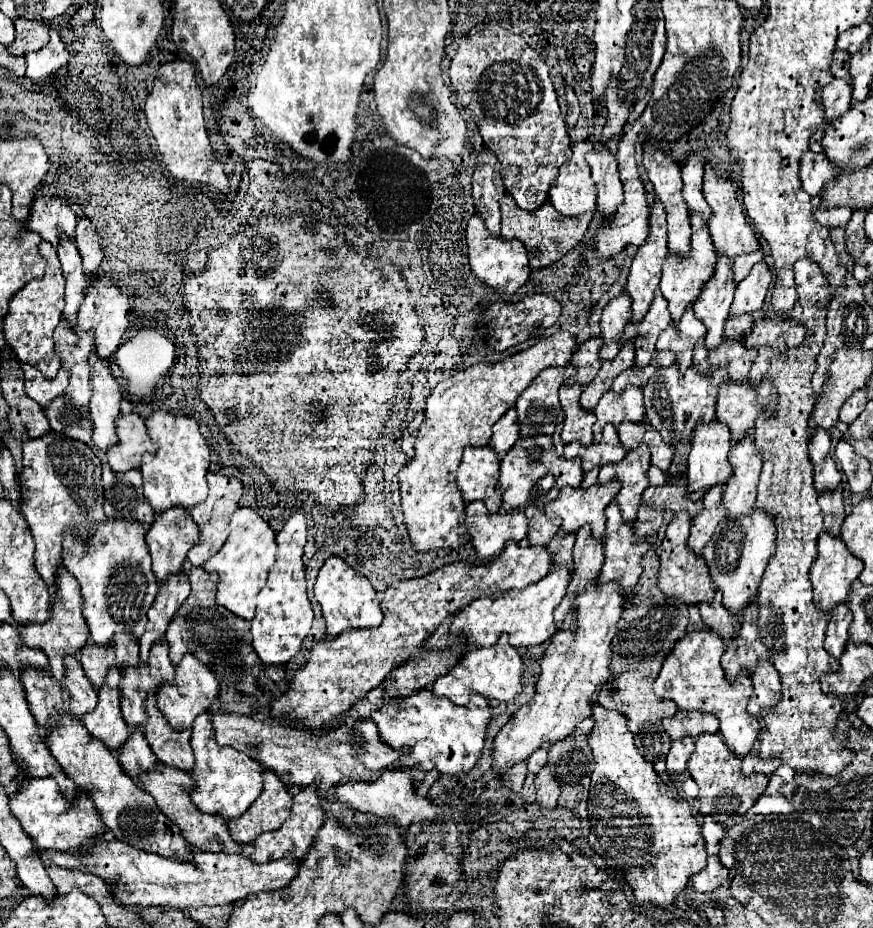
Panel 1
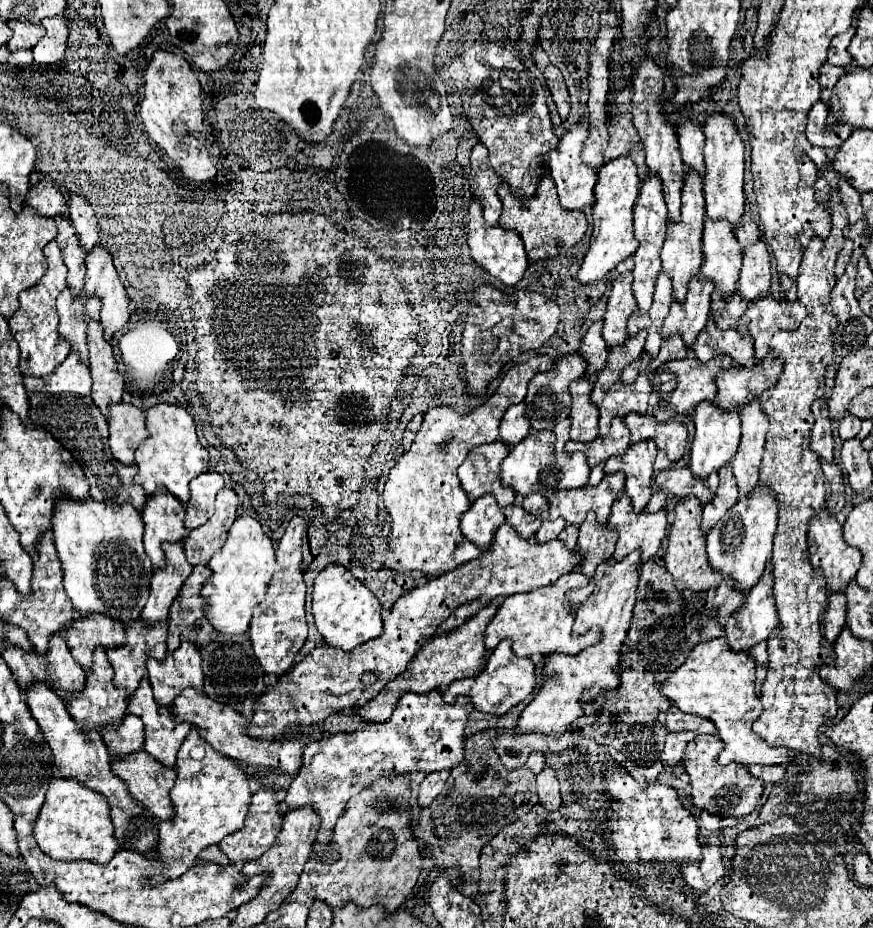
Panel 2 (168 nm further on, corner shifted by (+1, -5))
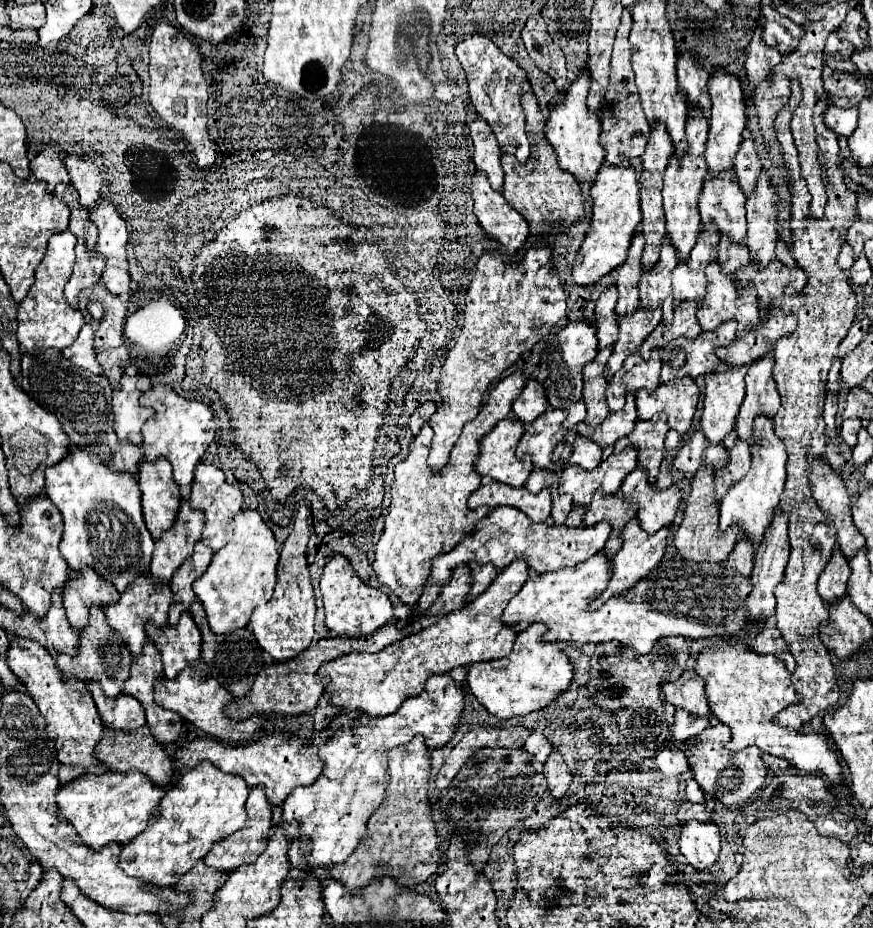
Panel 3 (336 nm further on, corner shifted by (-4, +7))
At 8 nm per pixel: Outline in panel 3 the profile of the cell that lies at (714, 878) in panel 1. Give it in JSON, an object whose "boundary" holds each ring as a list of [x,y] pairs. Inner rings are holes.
{"boundary":[[[689,821],[681,829],[679,849],[697,871],[705,871],[715,865],[719,857],[719,841],[721,837],[715,823]]]}

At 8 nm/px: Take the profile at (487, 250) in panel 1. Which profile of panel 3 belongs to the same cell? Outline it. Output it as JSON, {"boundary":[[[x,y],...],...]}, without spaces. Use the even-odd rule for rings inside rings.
{"boundary":[[[479,171],[473,175],[473,203],[475,215],[483,231],[495,241],[499,241],[509,255],[517,253],[525,245],[529,237],[527,223],[503,199],[499,191],[491,189],[485,173]]]}

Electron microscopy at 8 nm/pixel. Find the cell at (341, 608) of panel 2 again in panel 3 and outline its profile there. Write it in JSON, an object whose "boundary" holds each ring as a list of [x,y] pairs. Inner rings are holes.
{"boundary":[[[333,557],[325,565],[321,575],[321,595],[325,605],[325,625],[333,635],[347,635],[353,639],[367,637],[393,621],[393,607],[389,597],[383,591],[365,585],[347,557]]]}

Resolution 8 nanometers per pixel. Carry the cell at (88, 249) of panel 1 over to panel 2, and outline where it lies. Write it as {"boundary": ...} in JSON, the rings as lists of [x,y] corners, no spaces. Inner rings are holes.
{"boundary":[[[70,193],[68,197],[68,209],[70,209],[70,219],[78,231],[80,237],[80,245],[88,251],[94,245],[100,243],[100,231],[98,231],[98,217],[92,209],[92,205],[88,205],[88,201],[78,195],[78,193]]]}

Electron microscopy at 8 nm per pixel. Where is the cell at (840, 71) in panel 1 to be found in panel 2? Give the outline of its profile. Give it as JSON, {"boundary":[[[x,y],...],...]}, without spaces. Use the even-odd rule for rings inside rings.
{"boundary":[[[824,63],[824,65],[820,67],[820,79],[818,79],[818,83],[820,83],[820,89],[822,89],[822,101],[824,101],[824,103],[828,103],[830,93],[832,93],[832,87],[836,85],[836,81],[838,81],[844,73],[846,73],[844,67],[834,67],[834,65],[830,65],[830,63]]]}

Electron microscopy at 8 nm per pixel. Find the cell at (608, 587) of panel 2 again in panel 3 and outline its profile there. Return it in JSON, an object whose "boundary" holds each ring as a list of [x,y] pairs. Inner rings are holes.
{"boundary":[[[637,519],[629,521],[629,523],[623,527],[623,531],[621,531],[621,541],[623,541],[623,545],[621,545],[619,553],[617,553],[615,559],[613,559],[613,573],[611,573],[609,585],[607,585],[607,589],[605,589],[595,601],[589,603],[589,607],[597,611],[609,597],[627,593],[629,589],[633,589],[633,585],[637,585],[637,581],[641,581],[643,577],[647,577],[649,571],[651,571],[653,567],[657,567],[657,563],[663,559],[665,545],[667,545],[667,533],[669,533],[669,529],[663,527],[663,529],[659,529],[655,535],[649,535],[649,533],[645,533],[645,531],[641,529],[641,525],[637,523]]]}

